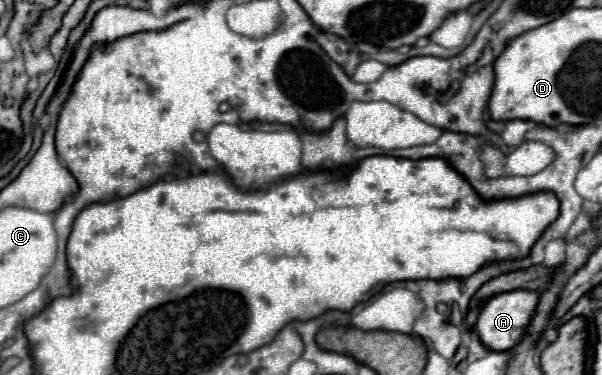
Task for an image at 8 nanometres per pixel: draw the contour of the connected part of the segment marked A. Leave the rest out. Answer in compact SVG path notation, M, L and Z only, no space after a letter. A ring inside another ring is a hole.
M513 290L513 292L503 292L503 294L489 298L485 302L485 306L481 308L477 324L475 324L475 330L479 334L481 344L495 350L495 352L511 350L525 334L525 328L535 312L535 306L537 306L537 298L539 298L539 294L529 292L529 290Z

